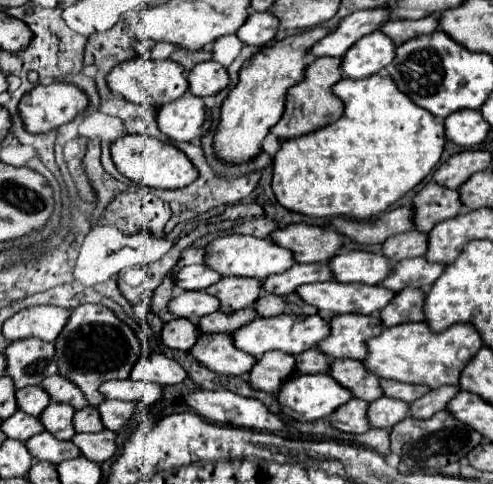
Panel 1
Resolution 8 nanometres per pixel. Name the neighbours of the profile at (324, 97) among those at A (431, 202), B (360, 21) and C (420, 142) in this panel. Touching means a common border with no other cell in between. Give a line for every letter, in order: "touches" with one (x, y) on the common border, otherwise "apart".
A: apart
B: touches (327, 56)
C: touches (329, 123)

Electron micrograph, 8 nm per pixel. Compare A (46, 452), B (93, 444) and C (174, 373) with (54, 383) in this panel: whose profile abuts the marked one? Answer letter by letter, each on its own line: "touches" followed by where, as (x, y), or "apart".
A: apart
B: apart
C: apart

